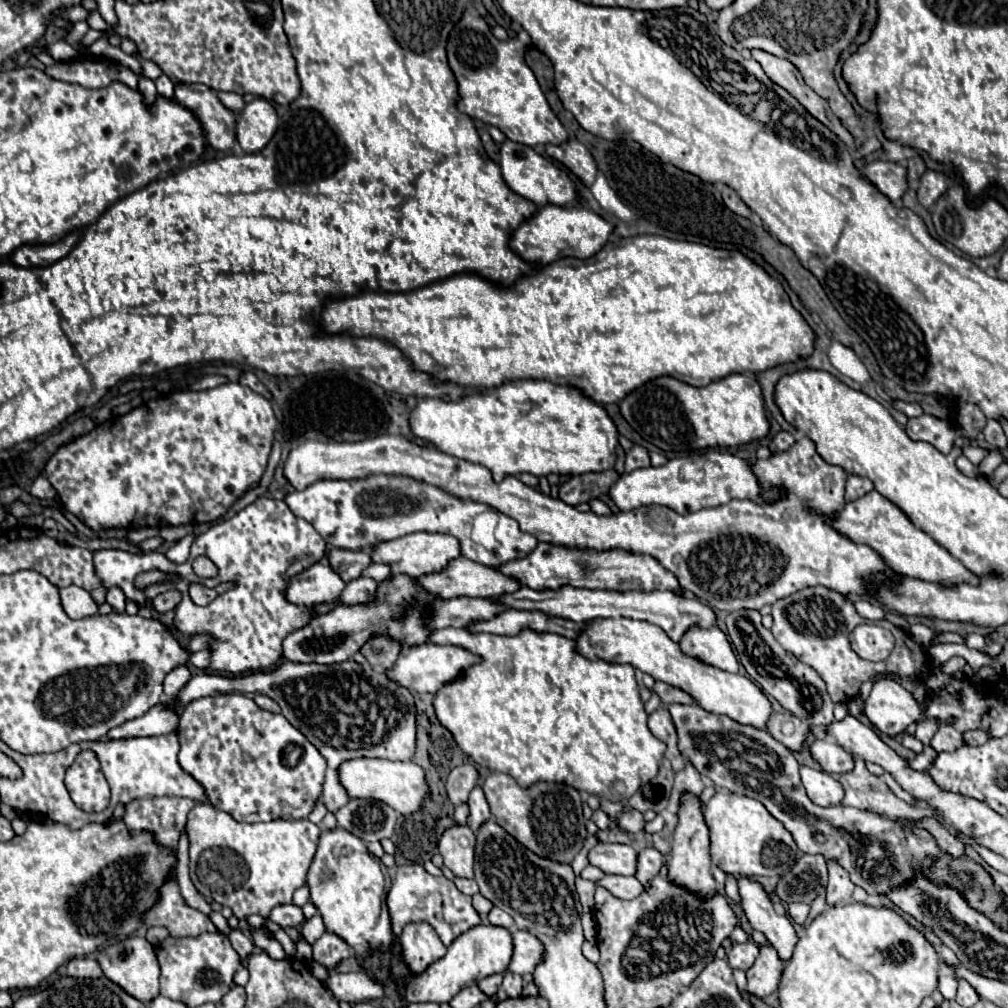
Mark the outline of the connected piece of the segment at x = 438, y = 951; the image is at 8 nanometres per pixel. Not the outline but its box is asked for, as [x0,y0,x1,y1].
[400,922,446,974]

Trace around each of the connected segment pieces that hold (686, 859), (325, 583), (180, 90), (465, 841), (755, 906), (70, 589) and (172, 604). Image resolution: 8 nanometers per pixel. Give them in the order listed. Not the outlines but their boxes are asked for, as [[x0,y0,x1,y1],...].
[[668,792,716,898],[286,564,346,606],[174,84,236,150],[438,826,474,878],[738,876,798,960],[60,586,98,618],[152,590,180,614]]

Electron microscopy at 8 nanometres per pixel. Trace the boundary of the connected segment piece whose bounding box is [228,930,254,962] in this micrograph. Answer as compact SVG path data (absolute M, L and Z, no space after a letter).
M232 930L228 938L230 938L234 950L240 954L242 962L246 962L246 958L248 958L248 956L252 954L252 950L254 950L254 942L252 942L252 938L246 936L246 934L240 932L240 930Z

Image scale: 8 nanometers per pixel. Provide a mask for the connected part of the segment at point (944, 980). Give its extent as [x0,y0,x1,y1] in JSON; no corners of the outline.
[938,972,958,1000]

